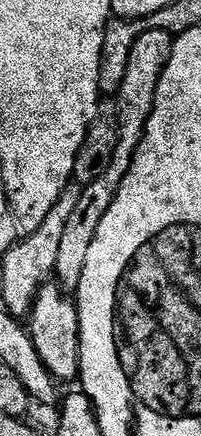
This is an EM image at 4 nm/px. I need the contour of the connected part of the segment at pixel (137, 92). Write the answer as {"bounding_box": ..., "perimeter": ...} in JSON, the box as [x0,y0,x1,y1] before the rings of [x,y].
{"bounding_box":[53,29,173,291],"perimeter":[[[147,29],[132,41],[135,42],[132,43],[131,50],[127,53],[127,66],[121,70],[121,87],[114,98],[119,112],[119,138],[117,147],[113,151],[113,159],[109,159],[109,167],[105,167],[105,171],[101,171],[101,175],[97,175],[97,179],[93,179],[80,188],[77,203],[74,205],[69,219],[65,219],[65,239],[61,239],[61,243],[57,247],[57,263],[53,277],[67,291],[78,290],[81,275],[85,275],[89,247],[93,247],[97,227],[101,227],[101,219],[105,219],[105,211],[109,211],[109,207],[129,171],[131,160],[135,157],[145,127],[149,123],[149,115],[153,111],[157,83],[161,83],[161,75],[169,63],[173,37],[164,29]]]}

